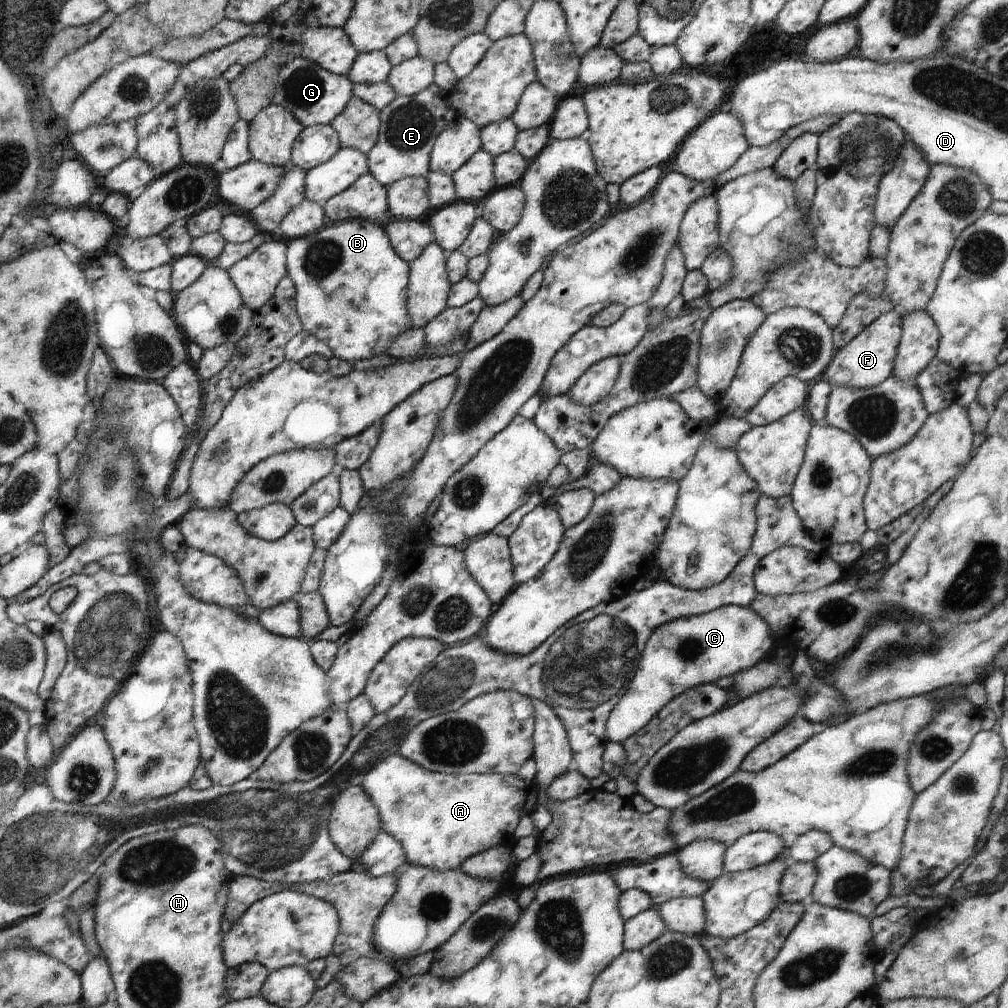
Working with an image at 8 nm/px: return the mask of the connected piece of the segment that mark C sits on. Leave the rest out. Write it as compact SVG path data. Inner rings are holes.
M722 606L698 616L686 616L668 622L652 631L642 649L638 668L631 677L625 695L612 708L606 721L606 738L609 742L622 744L635 732L642 730L668 702L680 696L688 688L712 684L718 678L734 676L738 672L750 670L767 653L776 648L771 636L770 626L752 612L751 608L741 606ZM664 636L678 638L678 650L666 648L662 644Z

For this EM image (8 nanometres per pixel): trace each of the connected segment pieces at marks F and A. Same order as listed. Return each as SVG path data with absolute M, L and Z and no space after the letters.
M894 310L882 313L866 328L863 328L846 346L837 349L834 358L825 368L824 380L834 386L872 388L882 384L892 375L894 360L902 334L902 318Z
M394 754L383 757L376 764L369 769L364 776L362 784L360 784L362 790L366 791L366 794L370 796L370 800L374 802L376 808L378 808L379 819L381 820L381 830L390 834L392 838L396 838L396 842L402 845L402 850L406 854L407 862L414 864L414 866L424 866L424 868L430 868L430 870L438 870L438 872L446 872L446 870L458 870L462 866L464 860L468 860L470 856L478 854L478 852L484 852L490 850L490 848L508 845L512 846L517 842L514 831L520 822L522 816L531 815L537 807L538 796L536 796L537 786L533 781L522 780L520 776L516 775L501 775L498 773L462 773L461 775L448 775L446 773L437 773L426 770L418 764L414 764L411 760L400 756L400 754Z

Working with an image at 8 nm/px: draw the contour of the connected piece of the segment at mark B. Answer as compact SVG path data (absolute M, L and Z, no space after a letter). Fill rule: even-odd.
M364 219L340 221L314 234L292 240L287 244L286 268L287 275L292 279L296 289L296 310L303 329L327 344L336 358L350 363L382 356L388 352L390 344L394 344L394 340L402 336L402 332L413 327L408 318L408 305L406 304L410 266L393 249L383 224ZM360 268L366 268L368 272L376 276L394 272L396 280L392 282L382 280L382 294L376 296L372 278L362 274Z

